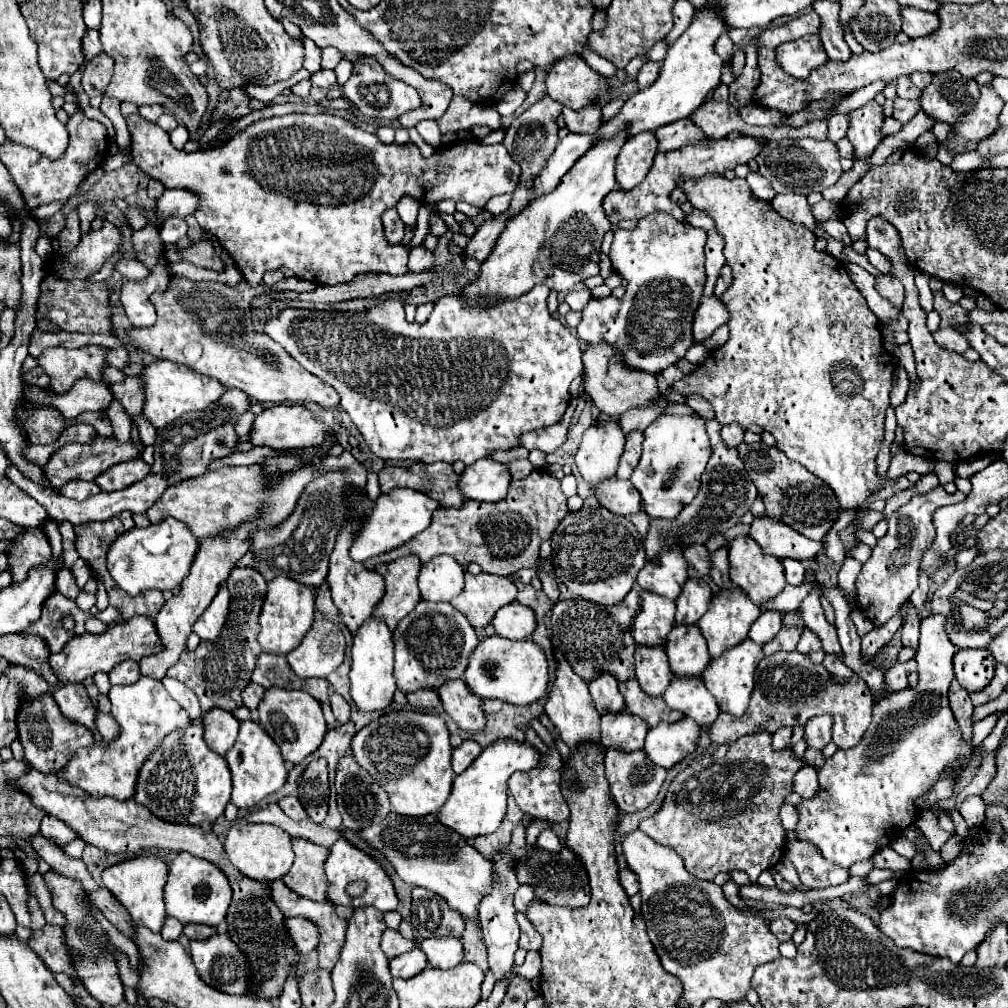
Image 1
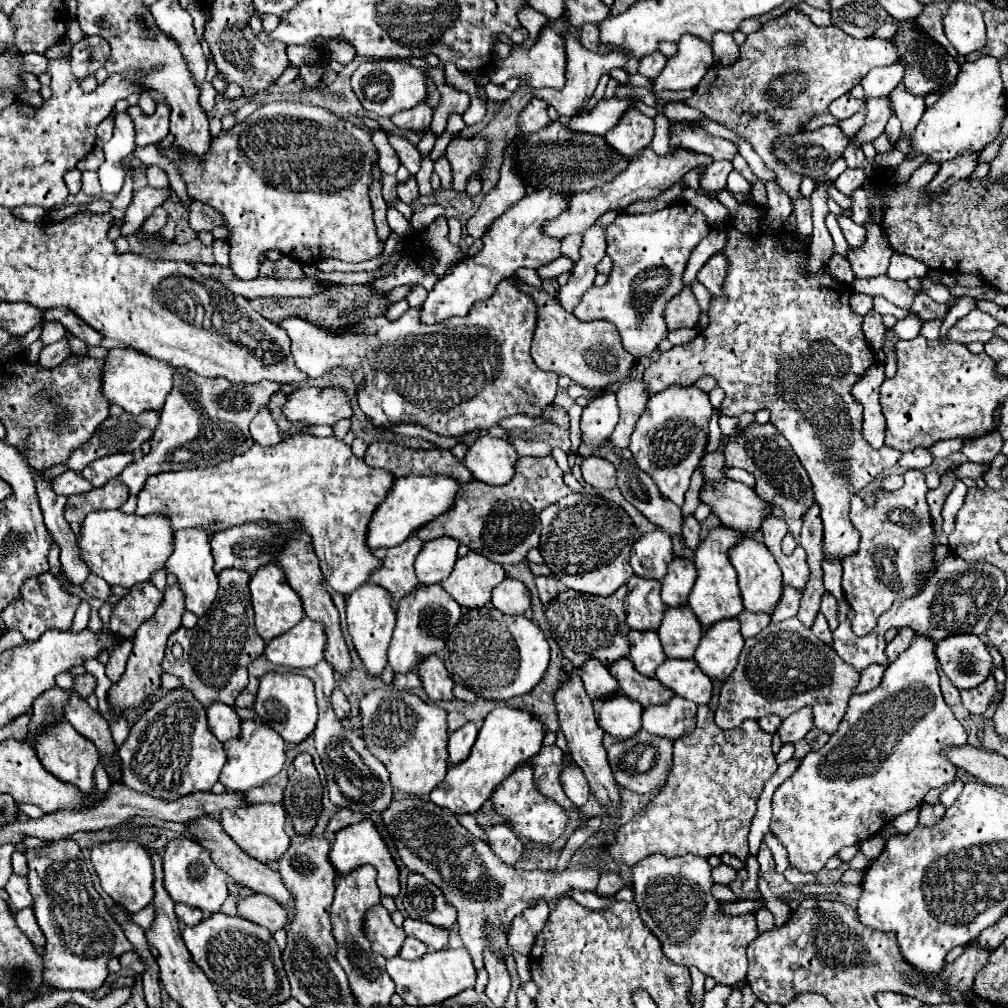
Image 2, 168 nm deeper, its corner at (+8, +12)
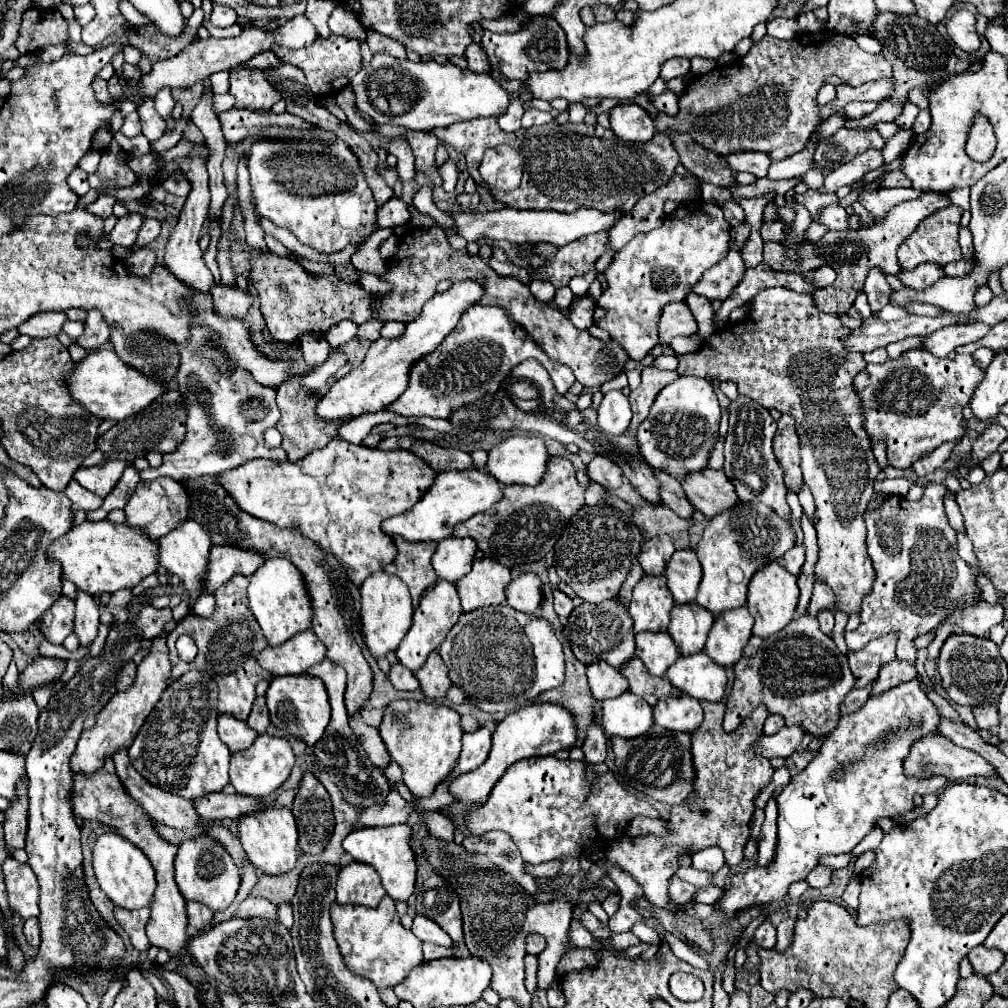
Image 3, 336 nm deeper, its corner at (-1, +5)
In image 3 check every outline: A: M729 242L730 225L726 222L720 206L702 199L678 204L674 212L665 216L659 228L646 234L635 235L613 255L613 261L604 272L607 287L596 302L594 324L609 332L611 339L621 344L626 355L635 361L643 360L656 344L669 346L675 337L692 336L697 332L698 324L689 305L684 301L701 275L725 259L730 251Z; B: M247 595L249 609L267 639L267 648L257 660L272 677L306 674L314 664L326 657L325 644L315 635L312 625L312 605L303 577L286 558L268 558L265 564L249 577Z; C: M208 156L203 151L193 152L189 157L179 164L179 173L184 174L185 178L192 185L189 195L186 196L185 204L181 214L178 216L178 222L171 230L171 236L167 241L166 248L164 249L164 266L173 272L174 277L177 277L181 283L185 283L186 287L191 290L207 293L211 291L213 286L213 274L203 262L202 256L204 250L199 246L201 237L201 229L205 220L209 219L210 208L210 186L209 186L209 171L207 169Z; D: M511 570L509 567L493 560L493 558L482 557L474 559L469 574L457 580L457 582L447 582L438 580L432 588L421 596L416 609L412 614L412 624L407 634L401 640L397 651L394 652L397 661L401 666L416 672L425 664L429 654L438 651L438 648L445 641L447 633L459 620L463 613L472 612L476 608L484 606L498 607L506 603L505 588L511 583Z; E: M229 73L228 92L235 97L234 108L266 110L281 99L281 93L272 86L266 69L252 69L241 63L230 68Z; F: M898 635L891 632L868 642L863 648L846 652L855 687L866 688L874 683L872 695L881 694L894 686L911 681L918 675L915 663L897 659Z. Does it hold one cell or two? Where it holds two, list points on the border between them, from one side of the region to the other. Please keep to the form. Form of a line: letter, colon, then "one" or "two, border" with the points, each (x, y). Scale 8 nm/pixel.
A: two, border (683, 301), (672, 300), (662, 309), (657, 320), (657, 335), (660, 342)
B: two, border (310, 628), (295, 633), (289, 639), (277, 645), (268, 645)
C: one
D: two, border (455, 583), (454, 588), (458, 594), (460, 608), (463, 612)
E: one
F: two, border (896, 657), (888, 661), (877, 672), (874, 683)

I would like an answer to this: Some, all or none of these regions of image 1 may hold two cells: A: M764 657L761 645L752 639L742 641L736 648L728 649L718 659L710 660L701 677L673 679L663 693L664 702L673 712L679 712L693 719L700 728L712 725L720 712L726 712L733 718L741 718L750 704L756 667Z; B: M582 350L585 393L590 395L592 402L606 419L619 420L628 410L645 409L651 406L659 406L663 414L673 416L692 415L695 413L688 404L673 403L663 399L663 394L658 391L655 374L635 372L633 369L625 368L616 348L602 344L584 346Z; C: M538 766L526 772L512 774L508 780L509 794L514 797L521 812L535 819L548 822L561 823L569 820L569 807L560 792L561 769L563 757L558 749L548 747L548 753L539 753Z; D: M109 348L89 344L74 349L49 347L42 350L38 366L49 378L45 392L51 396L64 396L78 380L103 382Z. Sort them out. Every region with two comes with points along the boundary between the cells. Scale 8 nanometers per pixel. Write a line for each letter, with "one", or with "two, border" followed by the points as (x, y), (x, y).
A: two, border (701, 677), (705, 688), (721, 711)
B: one
C: one
D: one

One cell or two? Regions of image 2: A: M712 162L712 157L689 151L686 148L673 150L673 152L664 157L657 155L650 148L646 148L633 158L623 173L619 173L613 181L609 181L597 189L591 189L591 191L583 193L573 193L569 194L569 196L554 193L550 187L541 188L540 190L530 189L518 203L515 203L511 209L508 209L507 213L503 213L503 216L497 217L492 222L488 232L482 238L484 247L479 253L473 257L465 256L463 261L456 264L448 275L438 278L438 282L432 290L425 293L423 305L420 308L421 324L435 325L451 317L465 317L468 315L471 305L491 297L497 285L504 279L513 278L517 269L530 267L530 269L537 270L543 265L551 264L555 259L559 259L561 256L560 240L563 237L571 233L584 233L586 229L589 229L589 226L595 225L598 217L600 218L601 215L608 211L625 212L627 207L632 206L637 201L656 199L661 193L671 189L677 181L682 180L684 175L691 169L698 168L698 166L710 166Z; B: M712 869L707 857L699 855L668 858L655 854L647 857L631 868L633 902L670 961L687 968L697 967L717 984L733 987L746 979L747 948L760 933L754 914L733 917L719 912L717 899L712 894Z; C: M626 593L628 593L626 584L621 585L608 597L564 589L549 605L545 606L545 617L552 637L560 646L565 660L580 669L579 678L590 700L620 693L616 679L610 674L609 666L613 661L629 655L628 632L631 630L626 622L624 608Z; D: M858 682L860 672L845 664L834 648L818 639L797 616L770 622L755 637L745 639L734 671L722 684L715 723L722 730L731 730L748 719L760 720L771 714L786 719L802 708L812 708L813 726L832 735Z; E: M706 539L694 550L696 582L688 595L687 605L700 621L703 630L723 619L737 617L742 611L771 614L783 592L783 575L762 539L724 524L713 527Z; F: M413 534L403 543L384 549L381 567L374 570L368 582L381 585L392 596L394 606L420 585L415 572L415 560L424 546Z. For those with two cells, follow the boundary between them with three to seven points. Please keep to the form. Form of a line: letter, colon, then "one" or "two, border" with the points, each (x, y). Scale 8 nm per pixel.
A: two, border (567, 196), (564, 201), (564, 207), (540, 226), (549, 236), (559, 240)
B: one
C: two, border (578, 667), (589, 657), (598, 659), (608, 667)
D: one
E: two, border (748, 535), (743, 537), (728, 552), (729, 560), (736, 573), (739, 594), (745, 609)
F: one

